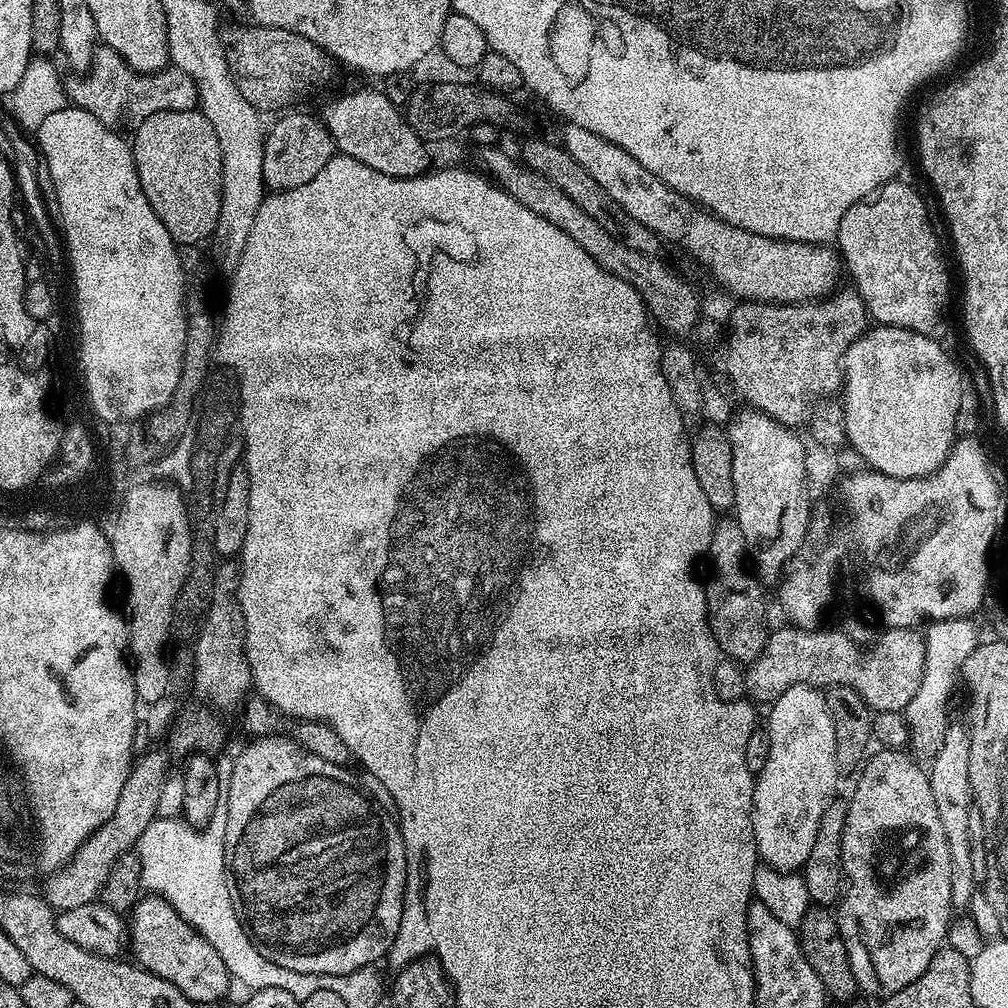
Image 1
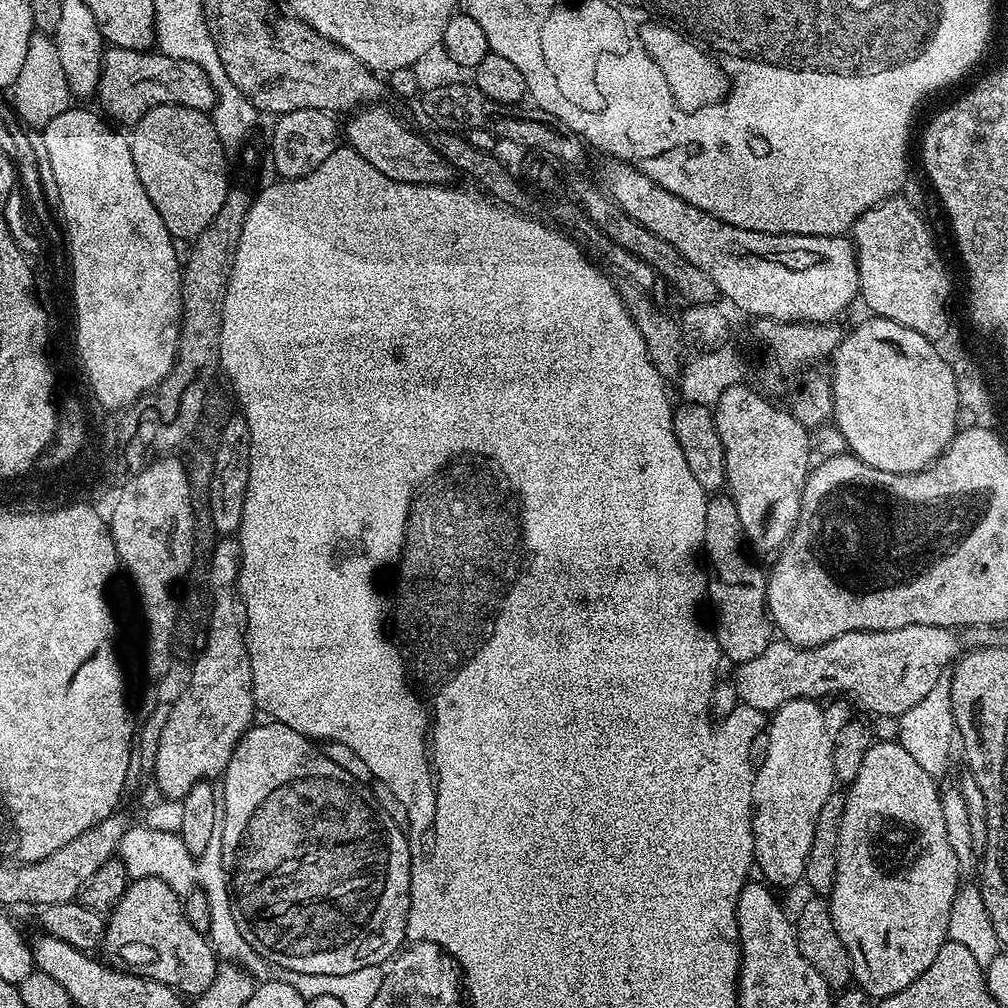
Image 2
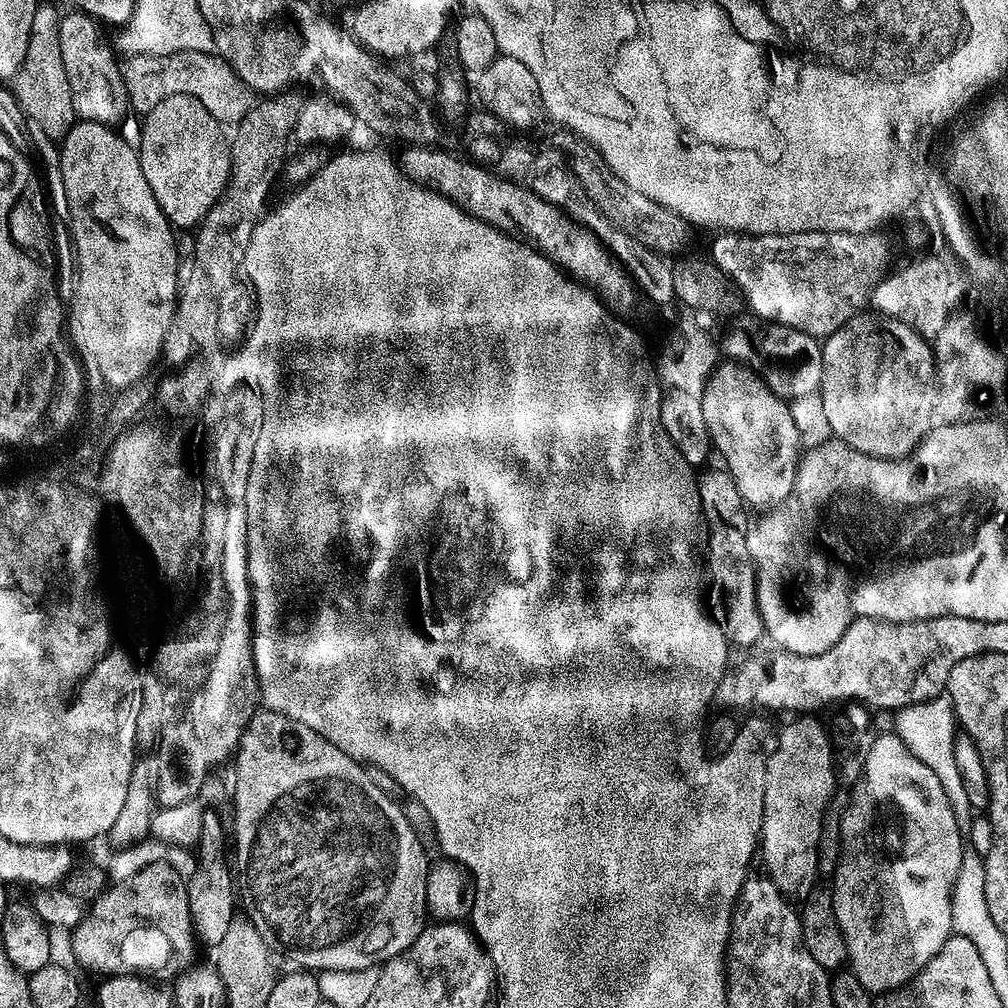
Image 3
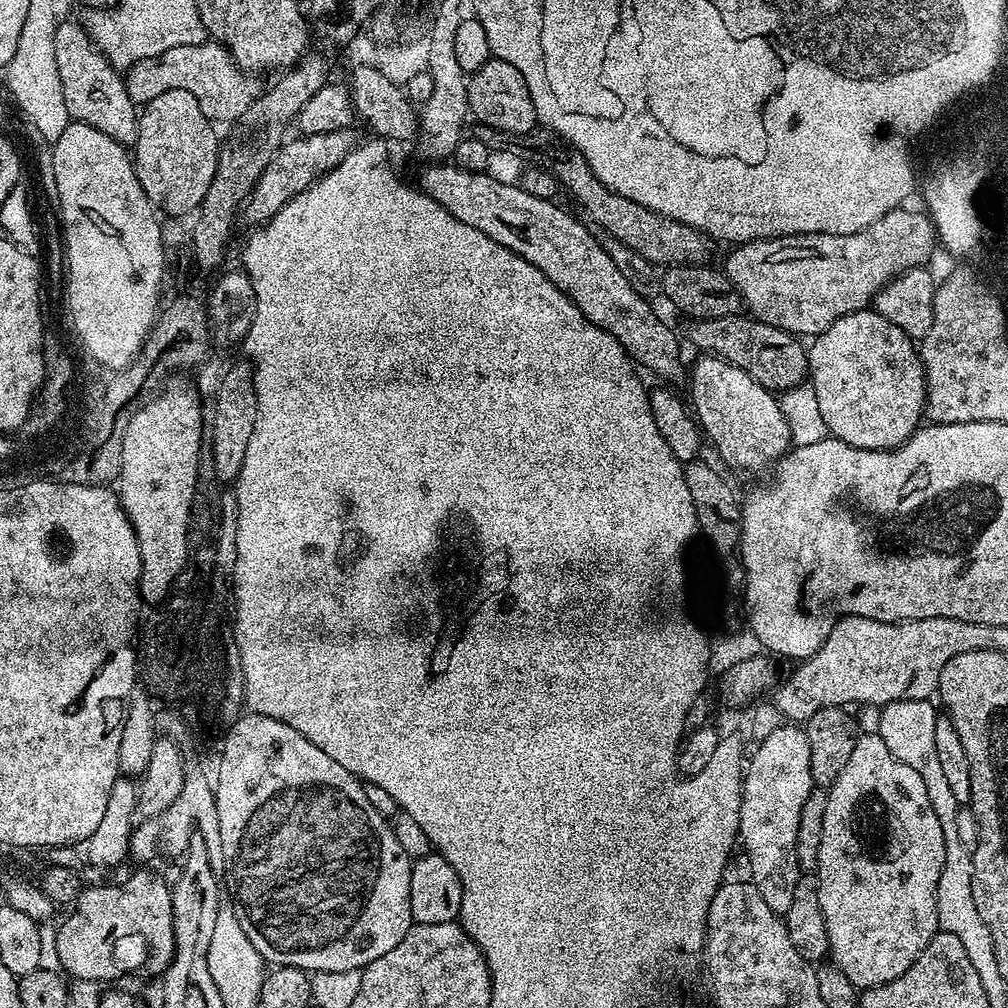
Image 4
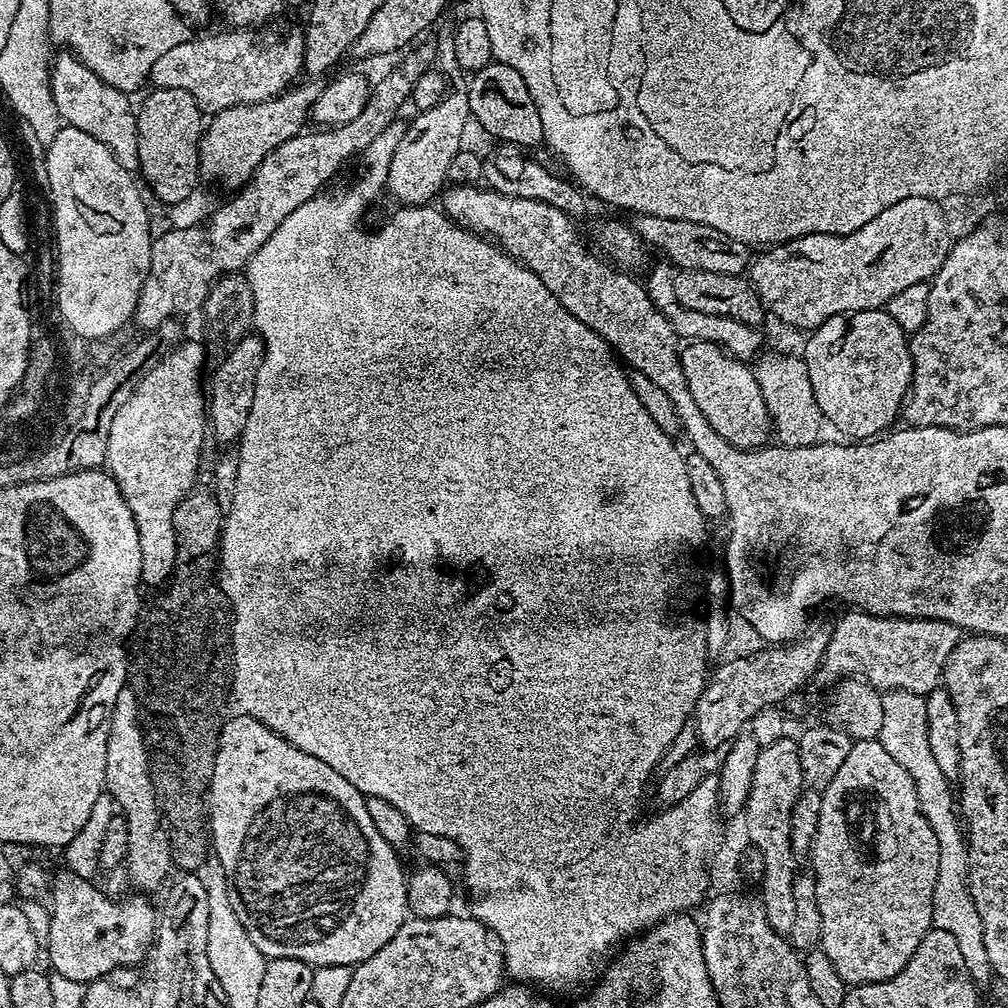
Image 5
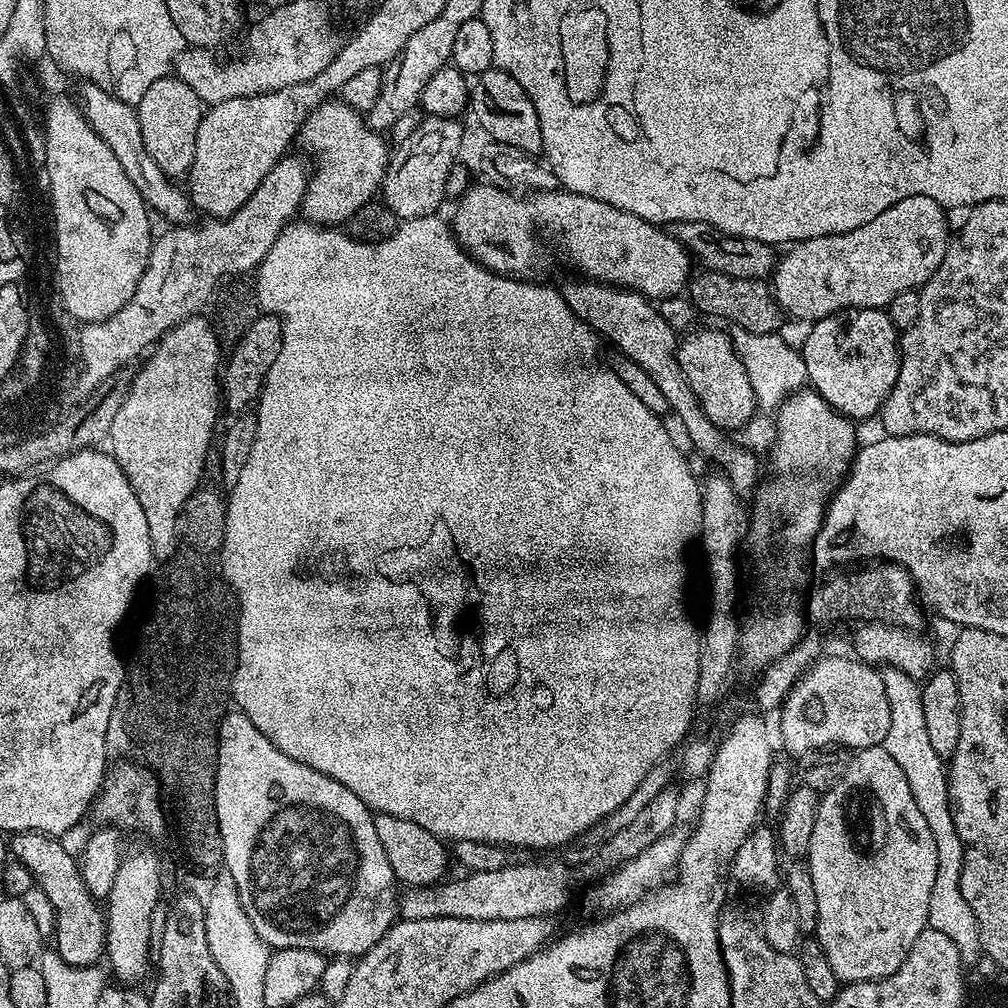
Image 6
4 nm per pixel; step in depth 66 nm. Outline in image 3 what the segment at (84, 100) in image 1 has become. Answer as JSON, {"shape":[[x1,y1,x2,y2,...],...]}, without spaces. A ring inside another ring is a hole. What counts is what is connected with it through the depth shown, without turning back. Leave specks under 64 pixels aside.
{"shape":[[138,52,128,54,125,60,123,57,122,63,119,65,119,80,126,97,127,107,131,111,133,108,137,114,154,110,154,106,158,106,158,102,162,102,162,98,170,98,174,94,186,94,190,98,202,102,202,106,206,106,206,110,210,110,212,117,221,122,227,122,227,120,239,121,240,117,250,107,250,99,248,100,250,92,243,81,236,76,227,62,220,59,218,55,209,52,175,52,174,54]]}

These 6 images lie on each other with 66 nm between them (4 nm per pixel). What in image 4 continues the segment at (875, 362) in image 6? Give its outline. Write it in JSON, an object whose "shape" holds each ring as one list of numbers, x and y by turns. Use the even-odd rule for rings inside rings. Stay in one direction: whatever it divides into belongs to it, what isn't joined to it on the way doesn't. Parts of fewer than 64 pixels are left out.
{"shape":[[874,310,846,314,842,318,838,318,838,322,834,322,834,326,830,326,821,336,817,336,811,341,810,348,814,353,814,363,810,368,810,385,817,394,818,406,820,407,822,418,825,419,827,431,831,433,835,439,846,442,850,446,858,446,866,450,898,448,901,444,905,444,905,442,916,433,917,428,921,427,922,417,926,412,924,361,920,358,920,348,912,344,915,344,913,337,906,335,901,328,894,326,894,322,882,318,882,314,878,314]]}

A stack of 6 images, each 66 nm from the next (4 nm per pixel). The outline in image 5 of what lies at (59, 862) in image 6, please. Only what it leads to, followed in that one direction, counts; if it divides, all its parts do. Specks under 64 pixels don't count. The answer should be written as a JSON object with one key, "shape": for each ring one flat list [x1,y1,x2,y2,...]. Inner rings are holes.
{"shape":[[69,870,55,873,50,893,52,929,48,940,46,936,46,960,48,956,51,971,85,986,111,977,115,968,142,963,144,955,153,951,158,925,157,909,152,909,147,895,119,904,92,883]]}

